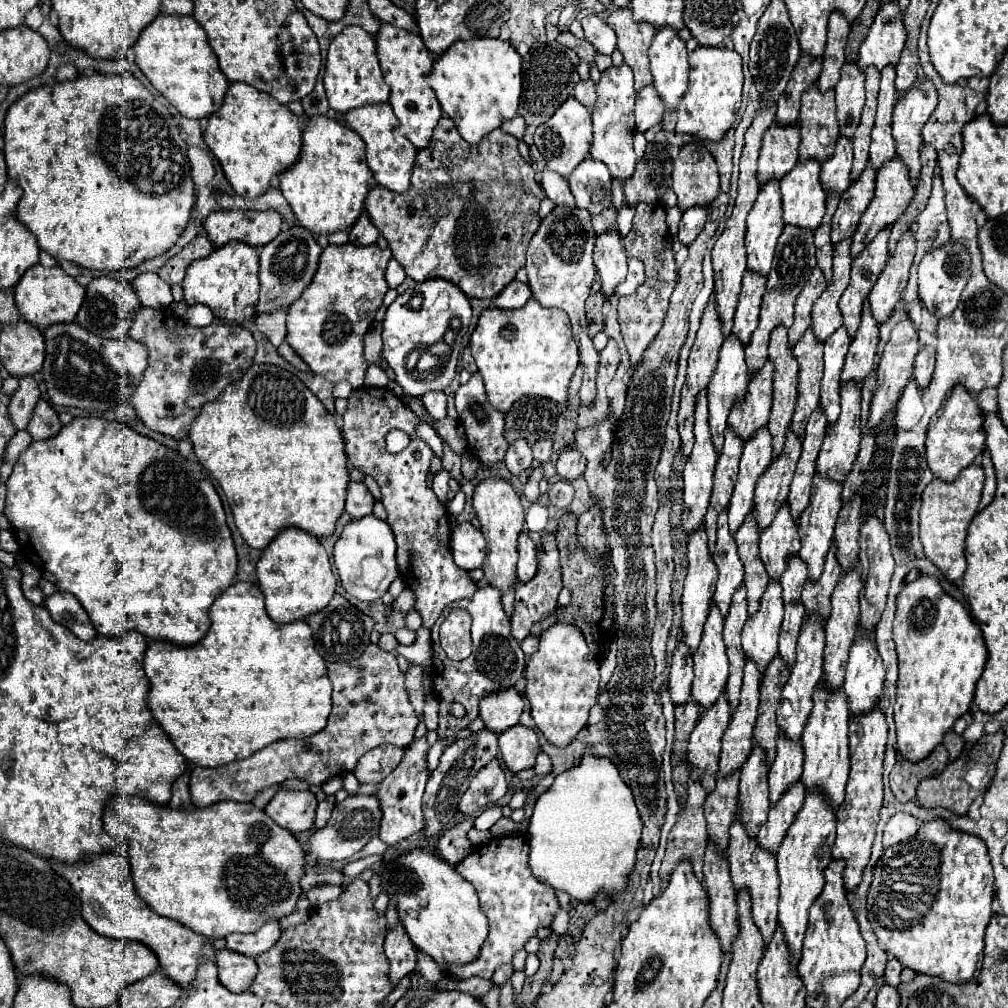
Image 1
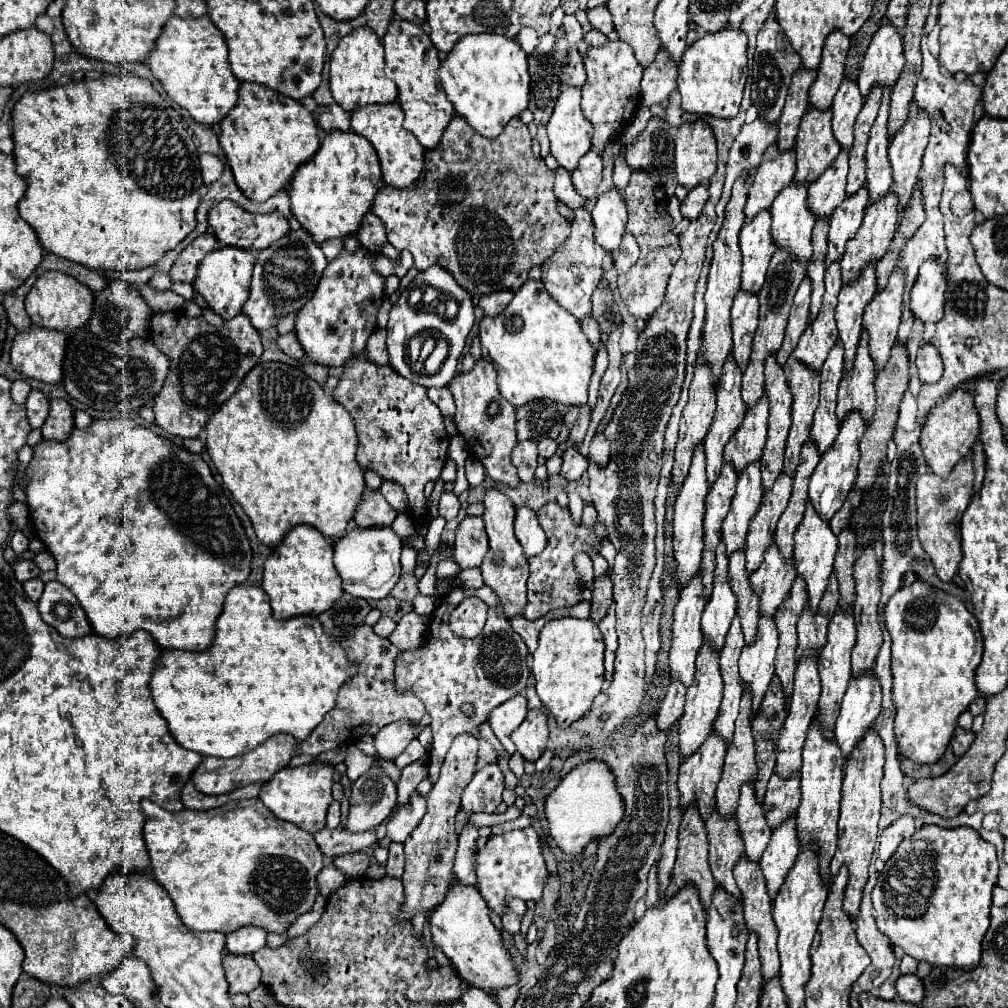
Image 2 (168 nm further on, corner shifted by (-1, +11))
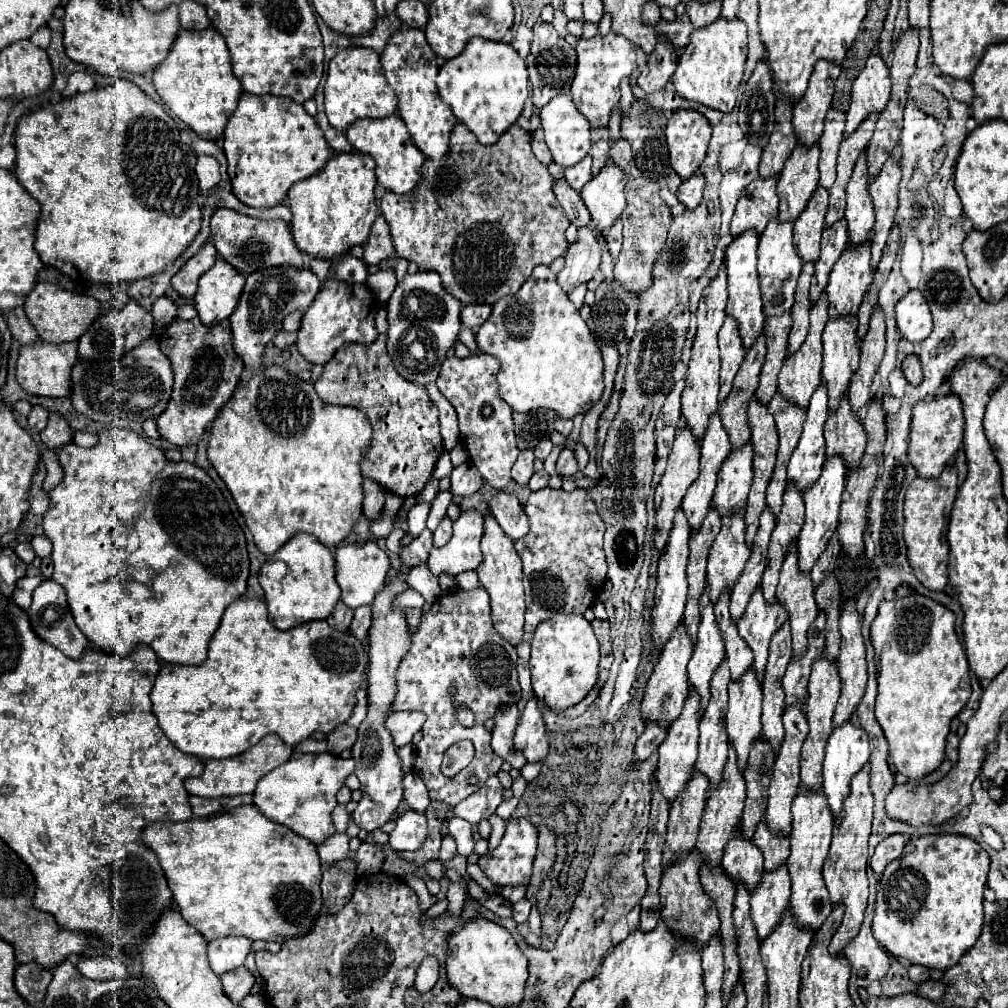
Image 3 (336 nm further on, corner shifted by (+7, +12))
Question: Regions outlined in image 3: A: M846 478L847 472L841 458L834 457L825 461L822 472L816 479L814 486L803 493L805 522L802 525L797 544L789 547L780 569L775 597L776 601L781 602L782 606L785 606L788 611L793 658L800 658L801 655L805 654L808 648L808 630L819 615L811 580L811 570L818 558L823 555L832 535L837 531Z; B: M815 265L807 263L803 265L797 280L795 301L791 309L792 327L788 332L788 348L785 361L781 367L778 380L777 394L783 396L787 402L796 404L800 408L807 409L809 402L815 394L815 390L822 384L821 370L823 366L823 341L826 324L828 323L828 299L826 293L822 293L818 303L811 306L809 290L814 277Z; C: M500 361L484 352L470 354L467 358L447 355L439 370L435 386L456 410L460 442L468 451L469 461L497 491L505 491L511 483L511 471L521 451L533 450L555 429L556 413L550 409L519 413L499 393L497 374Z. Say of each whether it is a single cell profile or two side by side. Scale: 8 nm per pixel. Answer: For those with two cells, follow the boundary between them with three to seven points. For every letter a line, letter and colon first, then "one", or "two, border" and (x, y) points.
A: two, border (796, 544), (798, 565), (805, 572), (810, 573)
B: two, border (811, 306), (808, 311), (807, 334), (797, 350), (785, 359)
C: two, border (513, 411), (512, 418), (516, 444), (521, 450)

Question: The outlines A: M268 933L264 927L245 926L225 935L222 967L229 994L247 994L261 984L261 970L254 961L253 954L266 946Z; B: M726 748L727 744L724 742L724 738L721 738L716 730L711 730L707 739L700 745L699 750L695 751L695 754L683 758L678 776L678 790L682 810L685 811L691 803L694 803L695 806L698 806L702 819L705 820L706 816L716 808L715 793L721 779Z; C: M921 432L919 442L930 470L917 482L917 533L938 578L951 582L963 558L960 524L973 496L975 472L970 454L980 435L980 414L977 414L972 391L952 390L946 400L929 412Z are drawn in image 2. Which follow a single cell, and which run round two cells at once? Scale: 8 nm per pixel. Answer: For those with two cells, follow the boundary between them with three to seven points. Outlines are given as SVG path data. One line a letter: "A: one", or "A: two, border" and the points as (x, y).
A: two, border (225, 951), (239, 955), (252, 956)
B: one
C: two, border (969, 455), (964, 456), (945, 477), (930, 470)

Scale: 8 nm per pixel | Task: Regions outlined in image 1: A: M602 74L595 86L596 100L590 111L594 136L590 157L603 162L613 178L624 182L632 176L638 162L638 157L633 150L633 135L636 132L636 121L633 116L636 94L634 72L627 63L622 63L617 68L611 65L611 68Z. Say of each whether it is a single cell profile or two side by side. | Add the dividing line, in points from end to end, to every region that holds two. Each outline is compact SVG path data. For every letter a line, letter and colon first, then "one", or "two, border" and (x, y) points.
A: one

